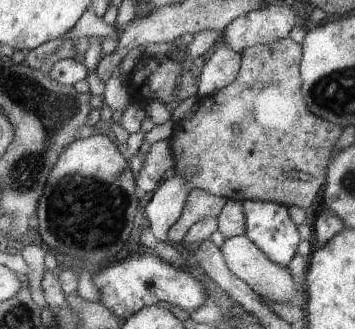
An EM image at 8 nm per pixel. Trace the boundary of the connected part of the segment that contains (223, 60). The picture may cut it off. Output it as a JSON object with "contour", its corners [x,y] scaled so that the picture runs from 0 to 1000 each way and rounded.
{"contour":[[[631,125],[600,137],[586,185],[569,204],[555,252],[555,289],[592,295],[608,271],[637,264],[670,228],[679,204],[679,164],[659,161],[637,143]]]}

